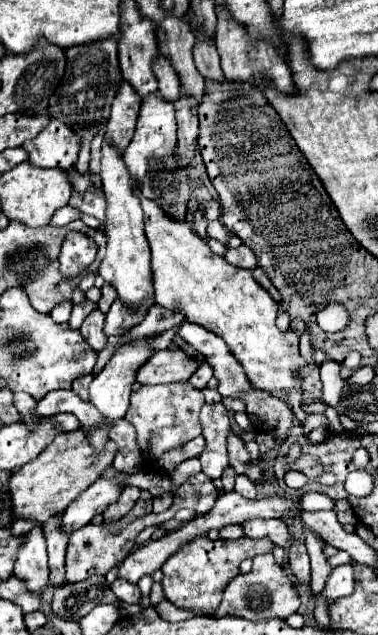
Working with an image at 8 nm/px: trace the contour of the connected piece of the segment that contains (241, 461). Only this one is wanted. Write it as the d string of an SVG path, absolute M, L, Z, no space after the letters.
M231 432L227 438L227 446L229 446L229 466L237 474L243 474L249 480L253 480L255 484L263 482L263 468L261 468L261 464L253 464L249 452L245 450L243 440Z

